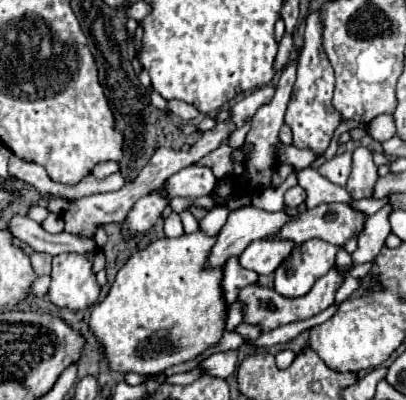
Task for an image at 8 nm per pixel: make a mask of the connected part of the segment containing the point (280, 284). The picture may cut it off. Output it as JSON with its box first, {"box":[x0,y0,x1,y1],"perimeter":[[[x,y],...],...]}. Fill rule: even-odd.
{"box":[275,239,339,297],"perimeter":[[[321,239],[305,241],[275,271],[275,291],[283,297],[303,297],[313,283],[335,265],[339,247]]]}

